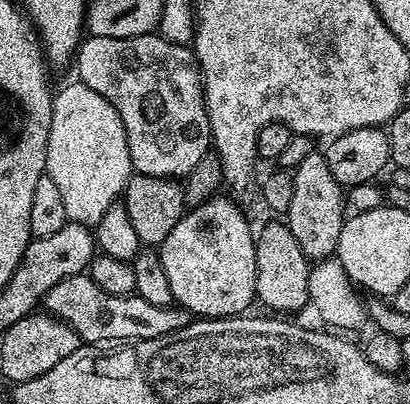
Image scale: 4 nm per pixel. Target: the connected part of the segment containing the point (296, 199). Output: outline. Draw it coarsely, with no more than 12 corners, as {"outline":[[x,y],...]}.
{"outline":[[322,153],[292,174],[285,222],[307,259],[337,252],[344,189]]}

